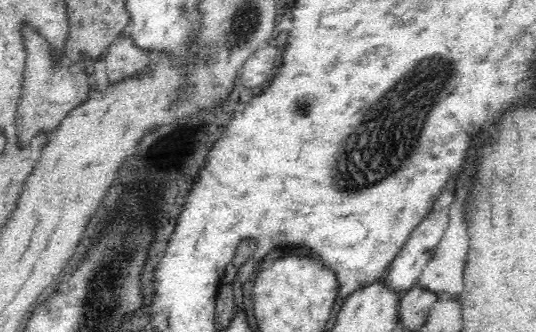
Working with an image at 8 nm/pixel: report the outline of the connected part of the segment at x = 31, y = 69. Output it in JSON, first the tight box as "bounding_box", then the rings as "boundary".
{"bounding_box":[16,30,93,142],"boundary":[[[25,30],[27,38],[27,64],[23,69],[23,82],[19,108],[16,110],[16,130],[20,142],[31,140],[39,130],[53,130],[67,112],[87,100],[93,87],[87,81],[83,61],[74,62],[70,67],[62,63],[58,69],[51,67],[51,52],[47,50],[47,42],[43,42],[33,30]]]}

